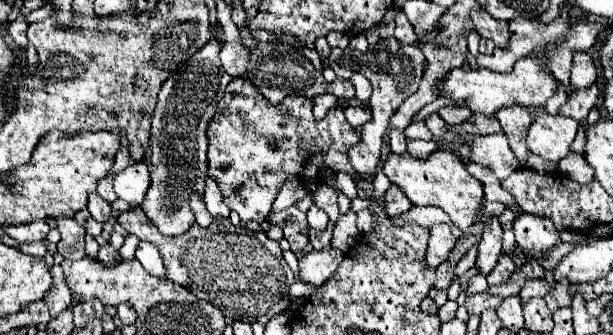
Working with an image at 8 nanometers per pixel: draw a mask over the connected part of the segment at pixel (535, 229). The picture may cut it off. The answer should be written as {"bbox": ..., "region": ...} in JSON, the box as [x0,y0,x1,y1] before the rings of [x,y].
{"bbox":[513,215,559,259],"region":[[[519,215],[513,223],[517,245],[529,259],[543,259],[559,241],[559,231],[553,221],[539,215]]]}

